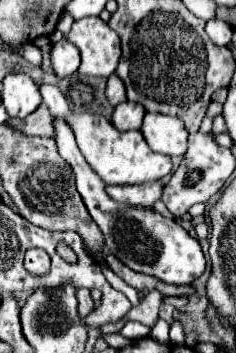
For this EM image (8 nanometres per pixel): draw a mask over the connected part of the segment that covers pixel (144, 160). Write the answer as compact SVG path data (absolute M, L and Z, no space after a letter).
M41 86L43 102L49 106L55 118L67 118L77 146L89 166L105 180L105 184L143 184L151 180L159 180L171 172L171 158L167 154L155 154L143 134L139 130L119 132L111 120L97 116L97 114L73 114L65 104L65 96L59 92L57 86Z

